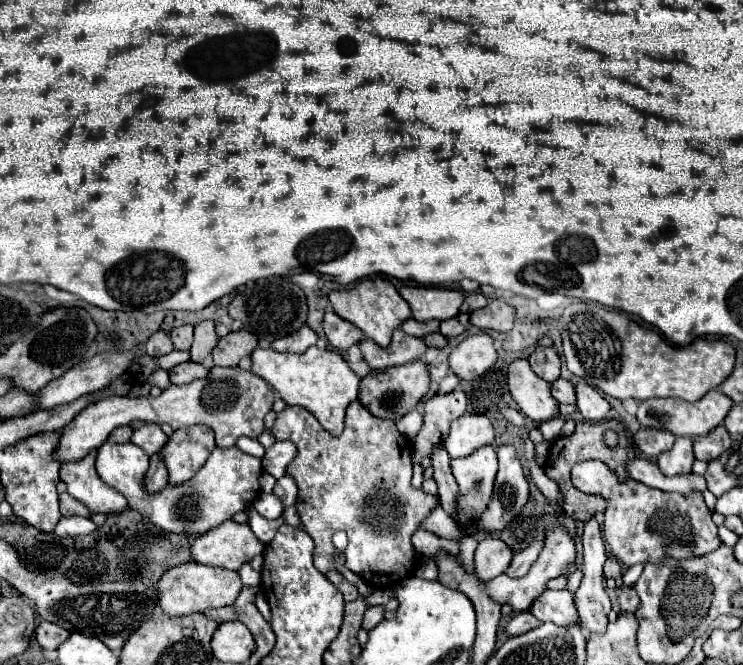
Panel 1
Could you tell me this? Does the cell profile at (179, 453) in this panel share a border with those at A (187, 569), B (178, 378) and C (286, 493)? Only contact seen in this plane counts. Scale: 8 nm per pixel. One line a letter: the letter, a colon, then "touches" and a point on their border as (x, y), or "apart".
A: apart
B: apart
C: apart

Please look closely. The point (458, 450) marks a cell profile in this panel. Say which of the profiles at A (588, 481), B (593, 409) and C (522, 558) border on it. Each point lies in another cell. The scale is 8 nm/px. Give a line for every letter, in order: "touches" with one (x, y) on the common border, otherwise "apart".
A: apart
B: apart
C: apart

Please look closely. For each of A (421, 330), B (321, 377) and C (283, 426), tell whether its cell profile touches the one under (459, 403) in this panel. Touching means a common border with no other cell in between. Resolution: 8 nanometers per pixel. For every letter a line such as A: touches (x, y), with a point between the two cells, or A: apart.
A: apart
B: apart
C: touches (410, 453)

